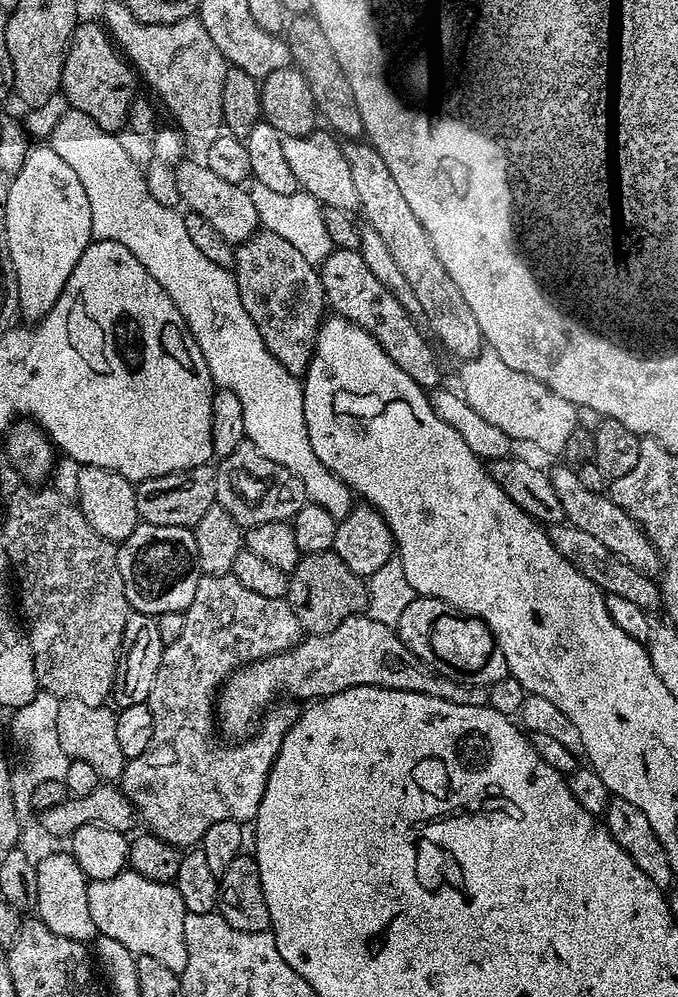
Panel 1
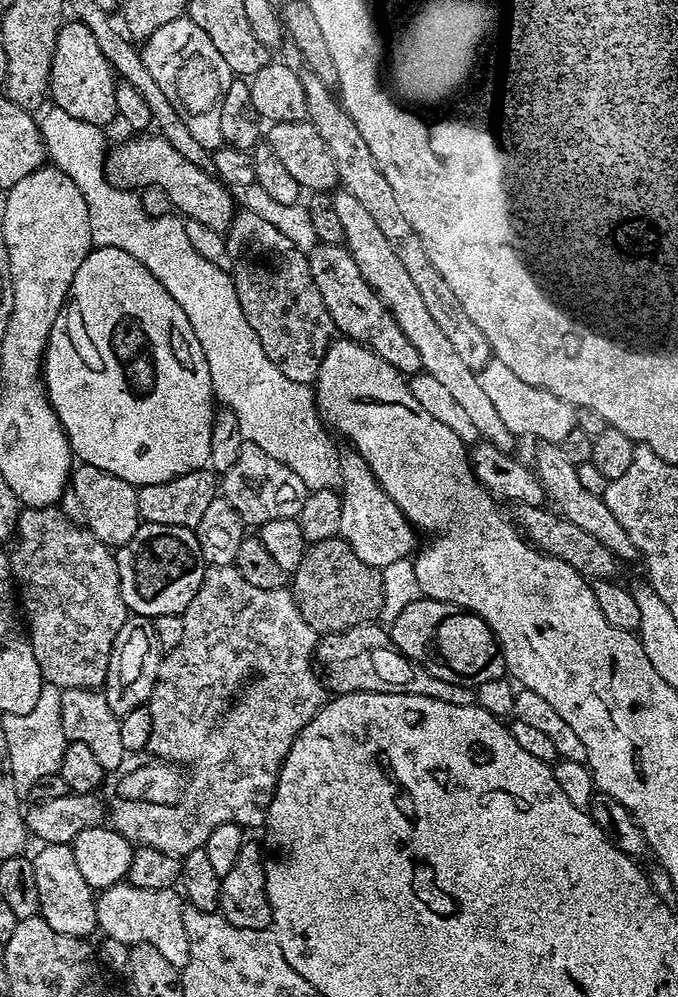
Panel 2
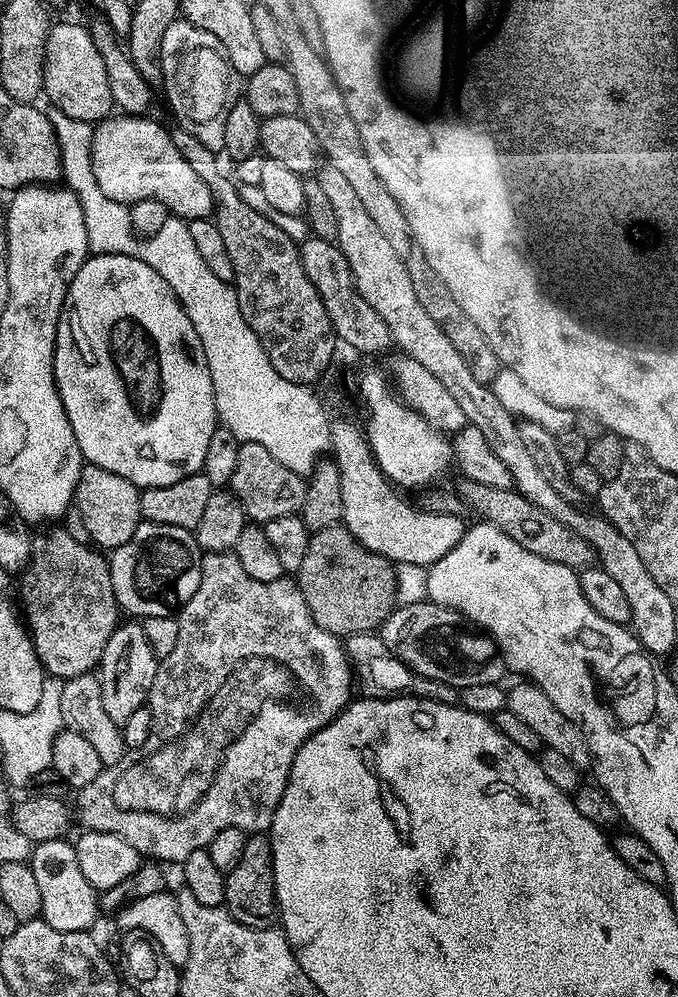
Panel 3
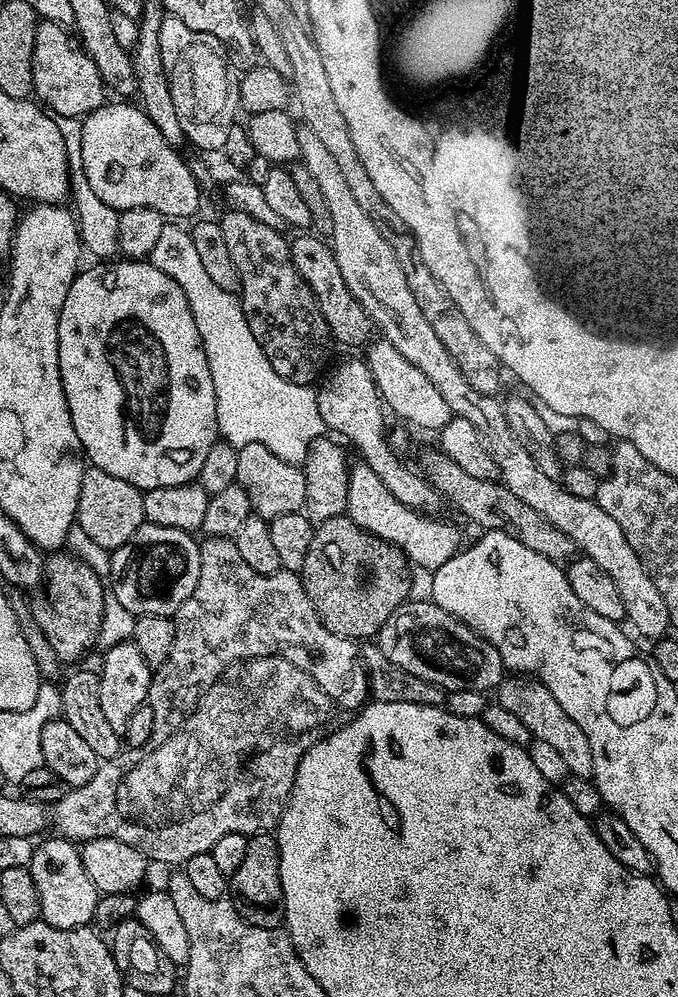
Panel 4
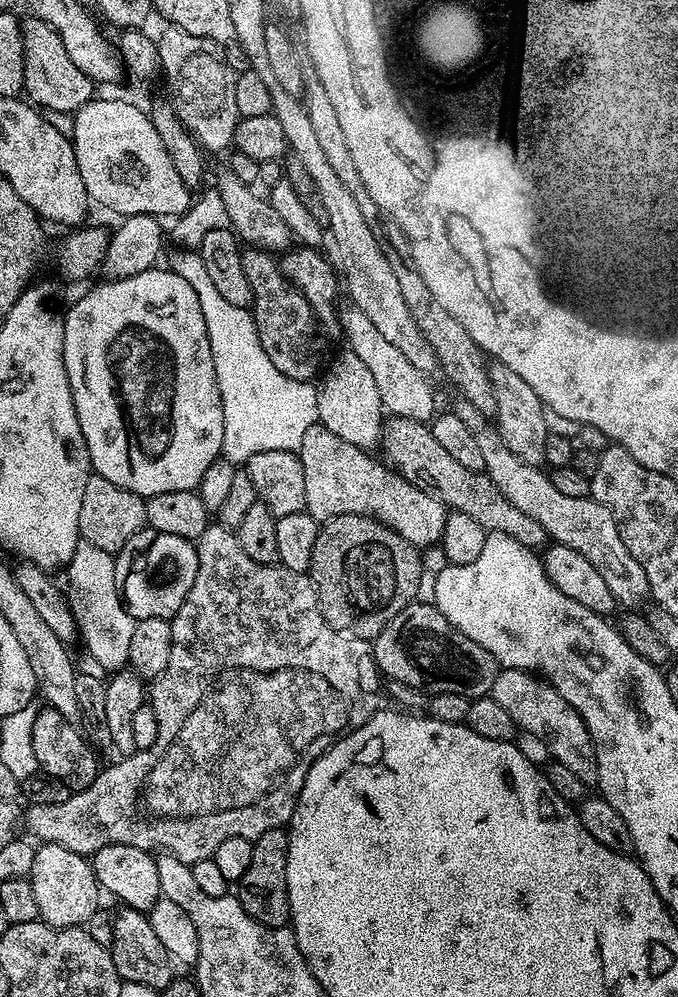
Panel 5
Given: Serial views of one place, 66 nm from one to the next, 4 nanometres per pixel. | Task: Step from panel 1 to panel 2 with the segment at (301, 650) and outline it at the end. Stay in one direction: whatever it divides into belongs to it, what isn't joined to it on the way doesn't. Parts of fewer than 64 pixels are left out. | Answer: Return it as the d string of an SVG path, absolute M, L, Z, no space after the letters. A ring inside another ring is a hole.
M369 622L350 626L341 632L330 632L319 637L315 659L320 660L323 679L329 693L342 692L405 692L415 696L434 698L438 702L450 702L454 706L476 704L476 693L467 684L442 682L422 665L413 664L392 646L389 633L379 623ZM324 667L324 672L323 668Z

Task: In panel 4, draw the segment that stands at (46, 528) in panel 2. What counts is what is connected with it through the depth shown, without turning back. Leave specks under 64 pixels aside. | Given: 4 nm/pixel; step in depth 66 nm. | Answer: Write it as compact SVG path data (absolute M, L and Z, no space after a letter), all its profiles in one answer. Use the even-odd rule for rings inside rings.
M60 550L44 561L43 587L48 588L48 600L37 606L35 625L49 639L50 646L61 662L82 659L88 647L95 645L99 638L106 603L105 581L75 554Z

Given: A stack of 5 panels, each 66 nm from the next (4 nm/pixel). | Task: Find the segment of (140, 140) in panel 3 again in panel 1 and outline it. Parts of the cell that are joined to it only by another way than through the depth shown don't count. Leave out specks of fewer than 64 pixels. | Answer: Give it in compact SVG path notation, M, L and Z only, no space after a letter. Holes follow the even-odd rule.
M191 158L176 164L176 181L181 201L185 205L188 203L187 207L191 211L206 218L206 222L210 222L210 226L214 226L214 230L218 230L218 234L226 238L226 242L234 246L241 244L246 237L257 231L257 216L250 205L247 187L226 182L226 178L218 178L218 174L214 174L214 170L210 170L207 163L195 164Z

